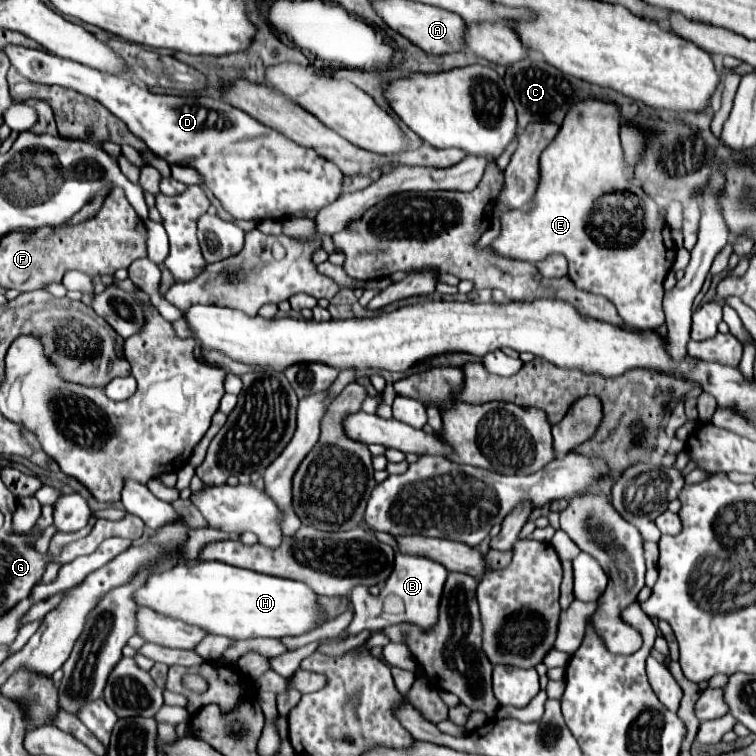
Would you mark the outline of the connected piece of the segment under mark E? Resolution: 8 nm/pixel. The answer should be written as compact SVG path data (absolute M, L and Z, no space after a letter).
M586 98L570 108L560 132L542 152L542 174L538 190L534 194L534 204L528 212L512 210L502 216L502 234L492 242L492 248L500 256L526 260L532 264L544 260L550 254L562 254L568 260L568 276L574 278L574 284L578 284L580 290L608 298L616 306L626 326L656 330L664 324L664 278L674 264L676 246L670 238L668 224L658 212L658 206L652 202L652 198L646 196L640 186L630 184L630 176L634 172L624 162L618 130L620 108L614 102Z

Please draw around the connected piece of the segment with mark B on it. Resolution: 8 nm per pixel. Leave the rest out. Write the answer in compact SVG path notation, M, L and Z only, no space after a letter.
M396 552L394 570L392 570L390 578L386 580L384 588L380 590L380 594L372 596L366 586L356 586L354 592L350 592L350 602L356 612L352 624L338 638L324 640L324 642L338 642L338 640L344 640L362 630L374 632L374 630L382 630L390 624L400 624L400 622L414 624L414 626L422 628L424 632L428 632L430 628L434 628L434 624L438 624L438 604L442 598L442 588L444 588L446 576L448 576L448 570L442 564L436 564L434 560L428 560L424 556Z

